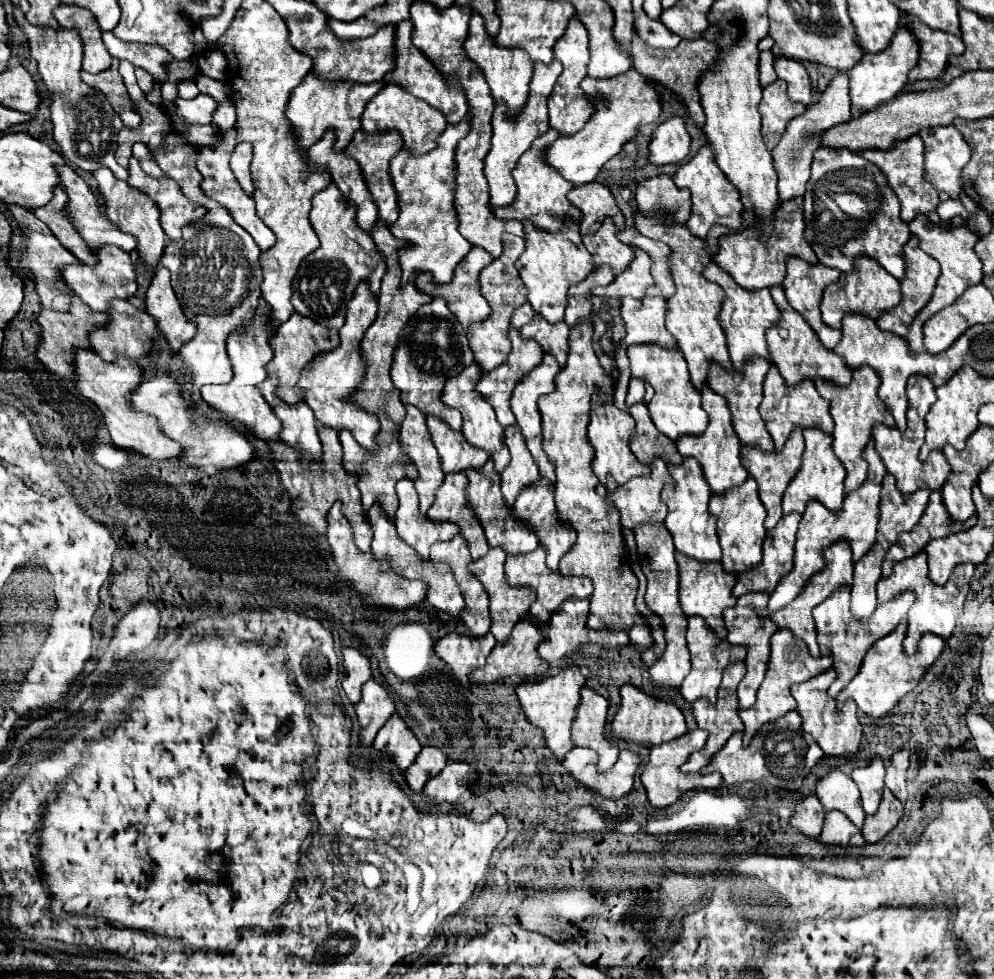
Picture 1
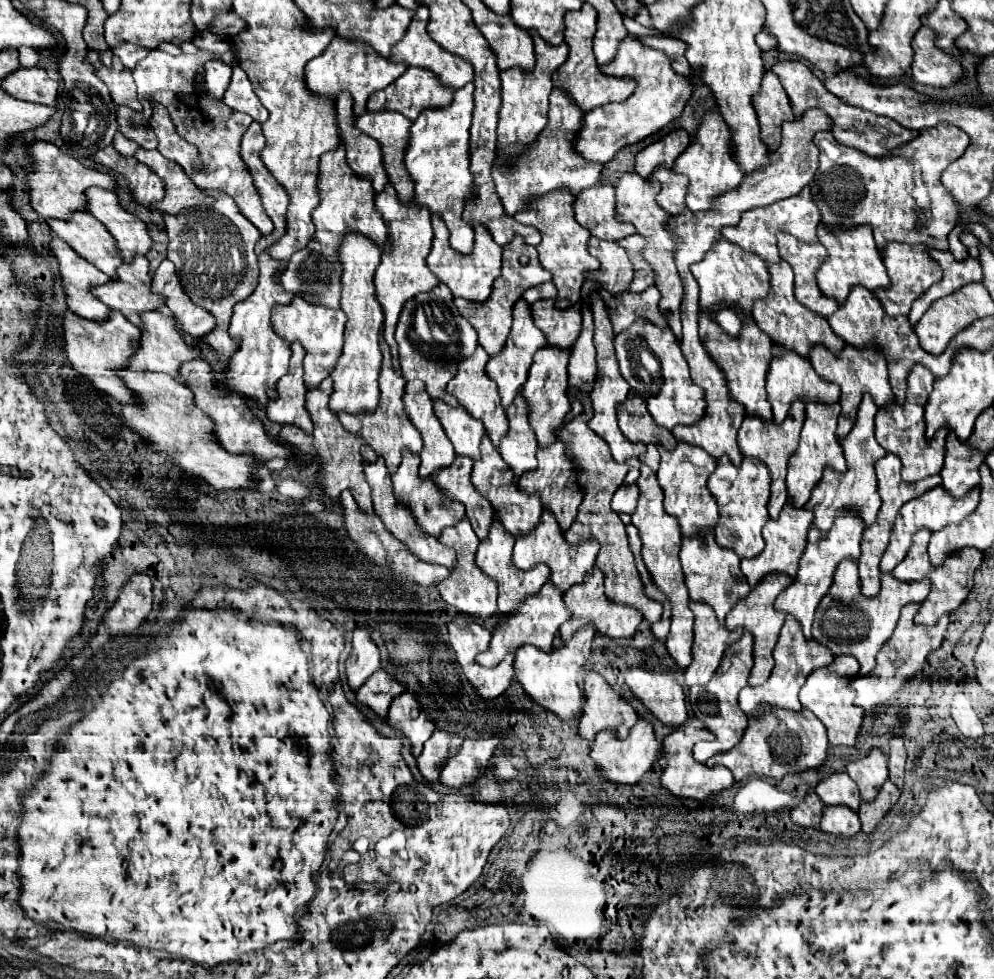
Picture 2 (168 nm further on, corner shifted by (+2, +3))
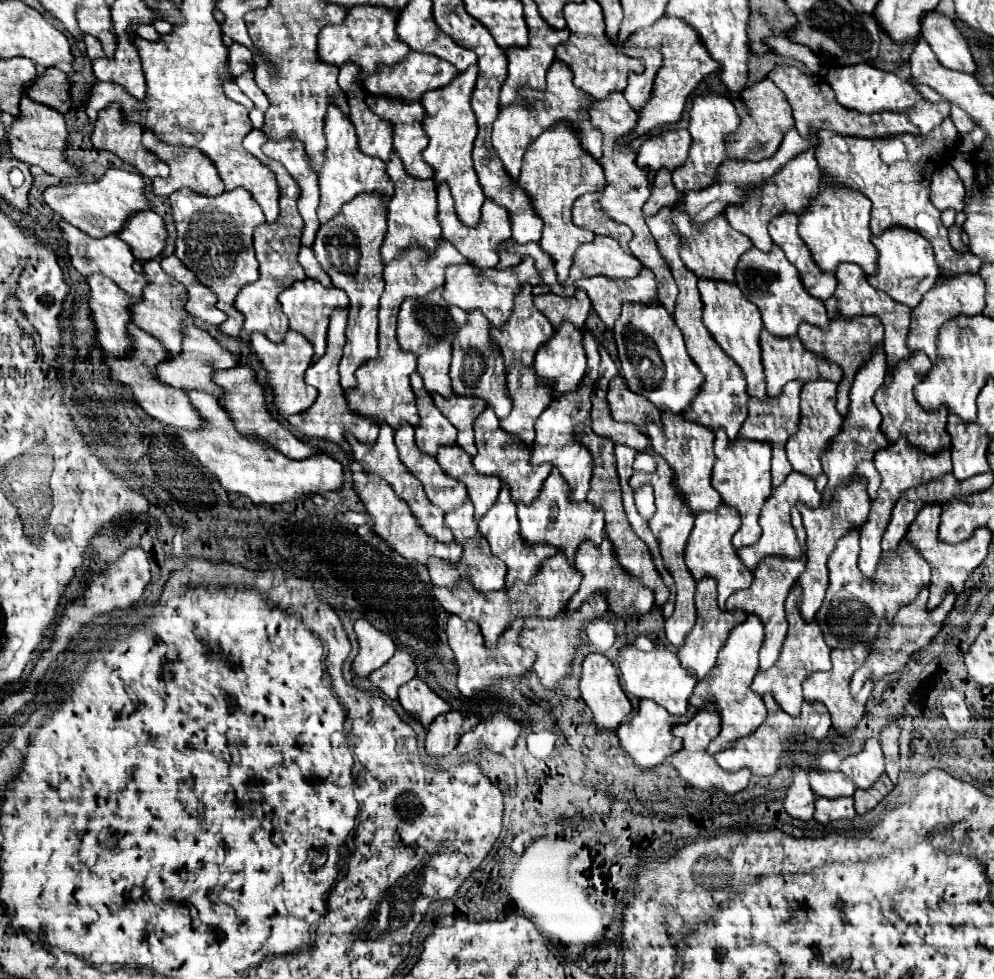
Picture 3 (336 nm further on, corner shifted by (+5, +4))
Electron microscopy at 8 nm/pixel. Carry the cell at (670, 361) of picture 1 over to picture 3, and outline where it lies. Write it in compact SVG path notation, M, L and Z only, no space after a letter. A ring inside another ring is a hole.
M624 303L622 315L614 325L614 339L620 357L620 375L626 379L628 387L636 393L642 393L658 409L670 409L672 413L682 413L690 407L692 399L700 391L704 375L688 357L680 329L674 323L674 317L668 315L662 303Z

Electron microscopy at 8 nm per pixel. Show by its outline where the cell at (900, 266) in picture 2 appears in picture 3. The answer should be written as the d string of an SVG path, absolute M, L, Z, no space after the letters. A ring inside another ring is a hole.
M890 227L882 235L874 235L872 243L878 251L878 269L876 275L868 277L868 283L884 293L888 293L894 301L904 303L908 307L916 307L922 295L936 283L938 269L934 261L932 245L916 231L908 231L906 227Z

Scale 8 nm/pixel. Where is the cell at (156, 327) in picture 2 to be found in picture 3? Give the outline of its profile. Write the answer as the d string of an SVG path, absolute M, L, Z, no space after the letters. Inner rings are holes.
M186 325L184 327L182 355L172 357L166 363L160 363L158 365L158 377L160 377L160 381L172 385L174 389L182 389L182 391L194 391L196 389L196 391L204 391L204 393L210 393L214 397L220 397L224 391L220 391L220 387L212 381L212 373L216 369L228 369L228 367L236 367L236 365L240 365L238 357L232 355L228 349L220 347L218 341L210 333L206 333L194 325Z

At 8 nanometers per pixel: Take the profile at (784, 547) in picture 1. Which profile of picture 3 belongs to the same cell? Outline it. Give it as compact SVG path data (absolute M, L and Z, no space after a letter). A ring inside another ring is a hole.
M792 471L786 481L772 489L772 495L768 497L768 501L764 503L762 507L762 513L760 513L760 527L762 527L762 537L758 539L758 543L754 543L752 547L740 547L738 549L738 555L740 559L744 561L744 565L754 571L758 567L758 563L768 557L768 555L782 555L782 557L788 557L788 559L796 559L800 557L800 543L796 539L796 533L794 533L794 527L790 525L790 507L798 505L798 503L804 503L808 507L818 507L822 503L822 495L816 491L812 479L808 479L808 475L800 475L798 471Z

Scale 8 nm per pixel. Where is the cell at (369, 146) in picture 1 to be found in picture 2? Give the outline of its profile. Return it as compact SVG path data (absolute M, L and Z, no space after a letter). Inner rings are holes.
M365 112L357 118L355 126L379 142L389 184L397 190L401 202L409 202L413 198L413 180L407 174L403 156L411 122L405 120L405 116L399 116L399 112Z

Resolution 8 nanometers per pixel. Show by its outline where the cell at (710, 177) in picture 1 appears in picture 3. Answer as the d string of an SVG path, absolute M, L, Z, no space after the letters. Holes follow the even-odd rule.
M722 93L694 95L694 99L692 99L692 111L690 111L690 123L688 123L688 133L692 135L690 155L688 155L688 159L686 159L684 165L680 165L680 167L676 167L676 171L672 171L674 187L680 193L706 189L708 185L714 183L716 171L722 165L722 161L726 159L724 139L726 139L728 133L736 131L738 125L740 125L740 117L738 117L732 101L726 95L722 95Z

